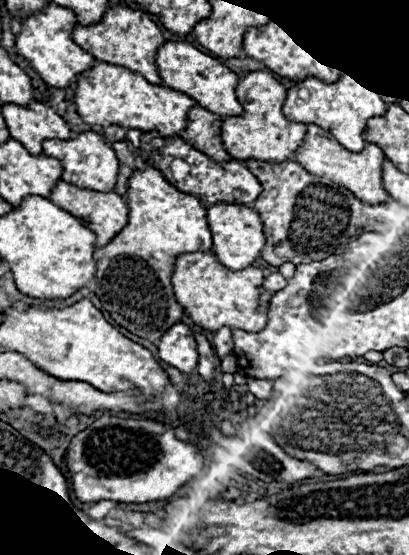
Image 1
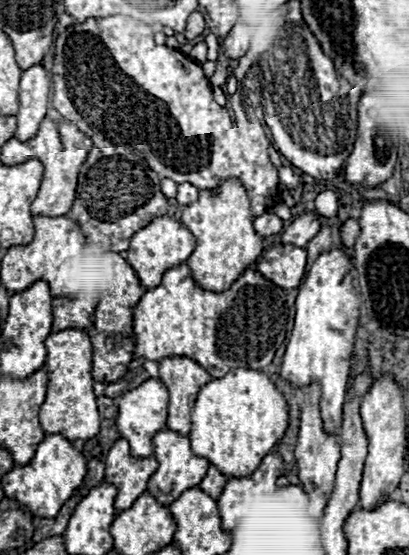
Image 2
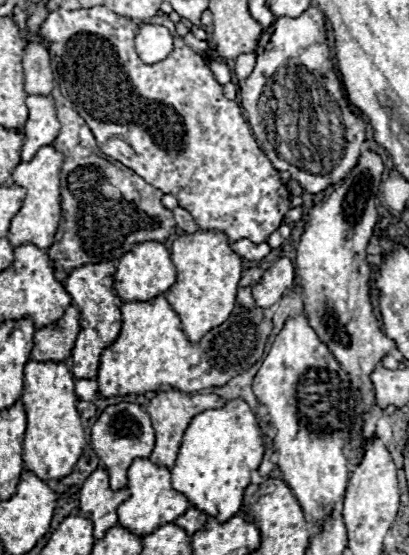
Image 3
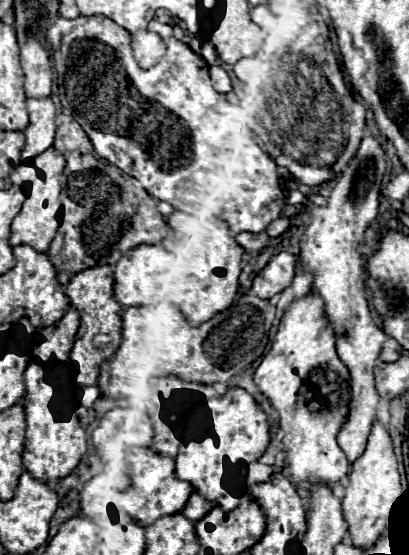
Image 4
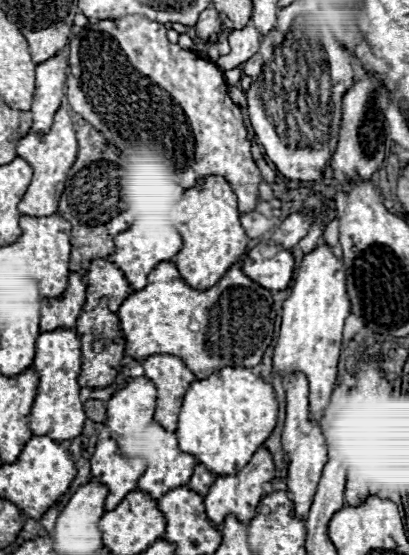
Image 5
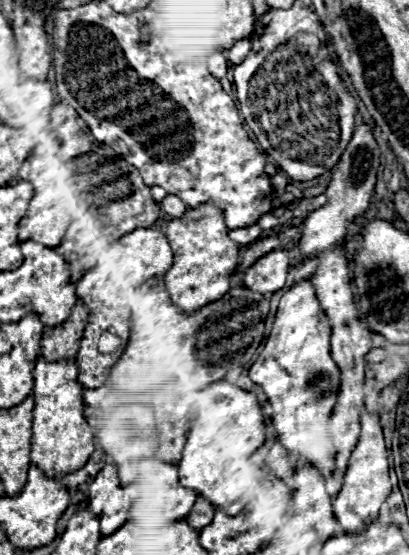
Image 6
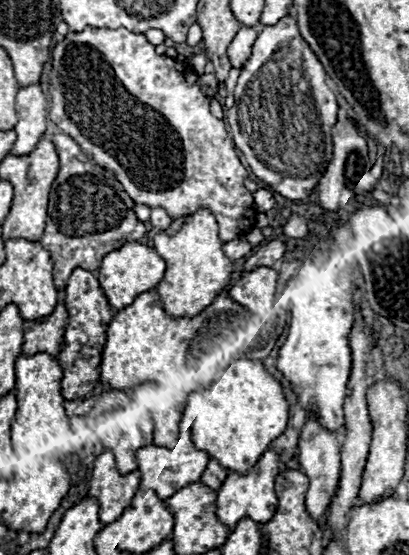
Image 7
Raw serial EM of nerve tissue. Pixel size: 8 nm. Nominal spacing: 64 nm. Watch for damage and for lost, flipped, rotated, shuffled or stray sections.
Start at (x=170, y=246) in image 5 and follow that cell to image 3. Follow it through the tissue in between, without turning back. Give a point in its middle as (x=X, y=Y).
(x=147, y=270)

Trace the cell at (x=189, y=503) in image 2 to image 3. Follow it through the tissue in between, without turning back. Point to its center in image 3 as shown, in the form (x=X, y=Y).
(x=166, y=554)

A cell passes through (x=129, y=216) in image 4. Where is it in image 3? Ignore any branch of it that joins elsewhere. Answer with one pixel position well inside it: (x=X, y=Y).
(x=108, y=208)

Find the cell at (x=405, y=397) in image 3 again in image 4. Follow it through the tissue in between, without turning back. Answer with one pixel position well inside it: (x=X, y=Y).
(x=393, y=380)

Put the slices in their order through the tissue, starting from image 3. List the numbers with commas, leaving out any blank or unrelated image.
3, 4, 6, 1, 7, 2, 5

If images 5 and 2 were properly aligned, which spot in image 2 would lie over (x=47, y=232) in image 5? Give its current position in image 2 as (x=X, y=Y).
(x=61, y=229)

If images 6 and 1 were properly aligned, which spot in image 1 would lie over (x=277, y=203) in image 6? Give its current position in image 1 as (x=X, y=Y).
(x=238, y=381)

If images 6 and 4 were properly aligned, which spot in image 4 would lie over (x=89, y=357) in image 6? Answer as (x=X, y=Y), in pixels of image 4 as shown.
(x=82, y=356)

